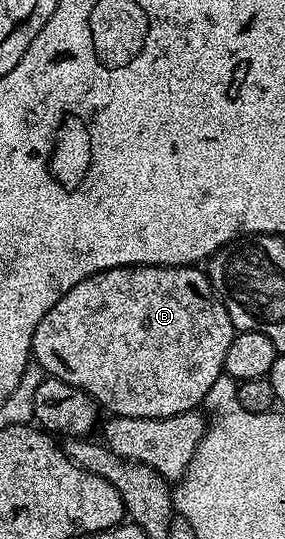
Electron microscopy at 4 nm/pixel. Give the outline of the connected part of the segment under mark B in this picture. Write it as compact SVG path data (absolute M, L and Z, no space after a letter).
M126 265L120 269L107 269L103 273L77 283L77 287L70 289L48 311L45 319L37 323L37 331L33 335L31 344L31 356L34 364L39 365L44 374L61 379L75 389L85 391L108 414L137 419L165 419L198 410L204 404L209 387L213 387L213 383L217 383L217 379L224 376L225 351L229 351L229 343L233 343L236 332L234 323L229 319L229 311L225 311L223 301L215 294L215 289L211 285L211 278L202 268L193 265Z

